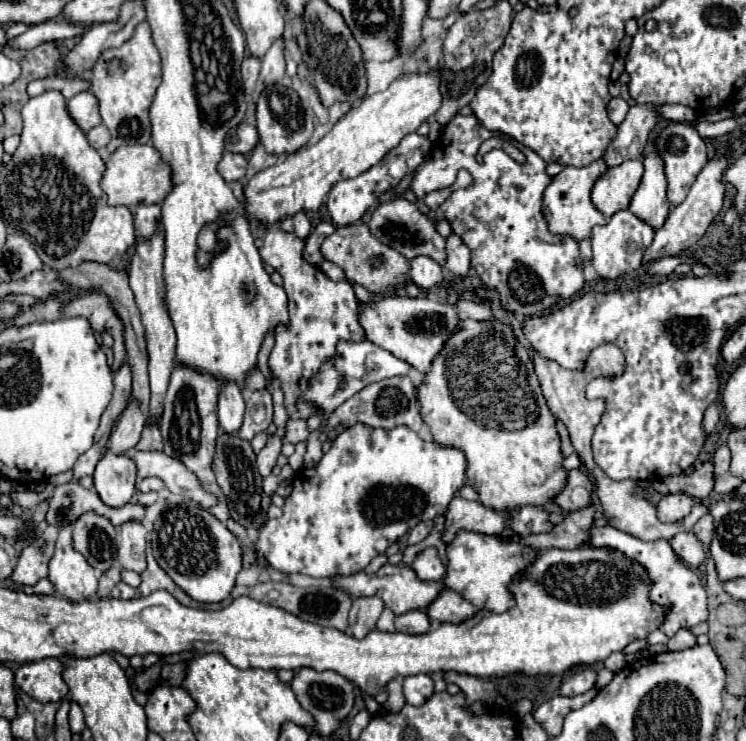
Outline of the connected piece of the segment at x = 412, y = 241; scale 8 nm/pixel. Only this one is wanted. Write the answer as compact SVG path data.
M395 196L387 202L381 202L371 212L367 226L379 242L397 250L407 260L413 260L415 256L429 256L429 258L437 260L439 264L445 264L445 238L435 230L435 222L429 220L425 214L421 214L413 202L409 202L401 196Z

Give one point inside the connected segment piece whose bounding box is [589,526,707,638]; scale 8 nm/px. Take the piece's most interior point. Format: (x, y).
(674, 585)

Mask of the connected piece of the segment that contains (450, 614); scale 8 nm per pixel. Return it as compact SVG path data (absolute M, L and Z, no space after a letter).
M443 588L437 594L437 598L425 608L425 612L433 622L459 624L459 622L471 618L475 614L475 608L471 602L465 602L465 598L461 598L457 592Z

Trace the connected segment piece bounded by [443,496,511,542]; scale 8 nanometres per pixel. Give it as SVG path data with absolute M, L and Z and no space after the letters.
M455 496L445 514L445 532L443 542L451 542L459 530L473 530L481 534L501 534L507 528L511 510L497 512L485 508L481 502L471 502L461 496Z

